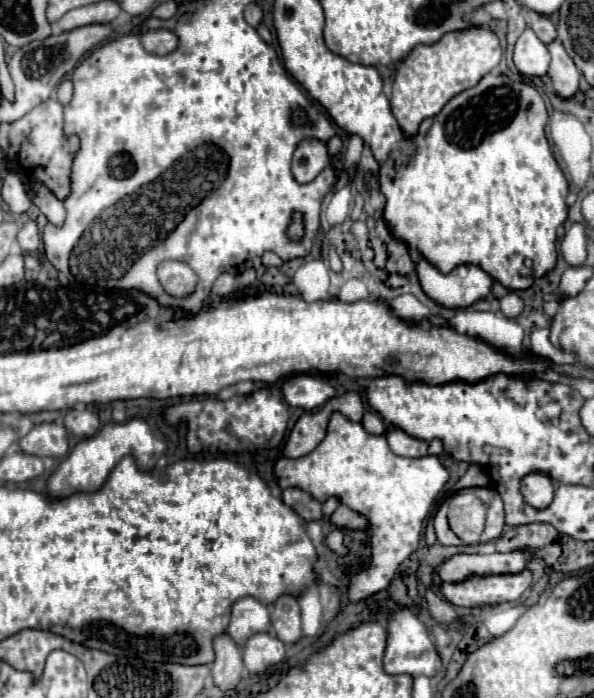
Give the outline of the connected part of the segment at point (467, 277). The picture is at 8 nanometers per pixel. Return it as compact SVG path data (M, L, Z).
M426 259L416 265L420 285L424 293L442 307L460 309L470 307L478 299L486 297L494 279L488 277L478 265L458 265L452 273L444 275Z

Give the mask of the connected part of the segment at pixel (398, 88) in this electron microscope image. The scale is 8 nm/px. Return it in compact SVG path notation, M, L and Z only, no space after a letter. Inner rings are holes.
M470 27L466 31L446 33L434 45L418 45L398 67L392 85L392 115L406 137L416 137L426 117L434 117L440 109L464 89L474 87L486 73L500 63L502 49L498 37L490 29Z

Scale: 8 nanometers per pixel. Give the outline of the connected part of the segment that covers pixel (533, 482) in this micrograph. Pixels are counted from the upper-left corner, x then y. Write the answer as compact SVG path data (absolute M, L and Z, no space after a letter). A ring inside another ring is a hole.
M542 473L526 475L520 483L520 489L522 489L524 501L528 505L532 505L534 509L546 509L554 499L552 479L548 475L542 475Z

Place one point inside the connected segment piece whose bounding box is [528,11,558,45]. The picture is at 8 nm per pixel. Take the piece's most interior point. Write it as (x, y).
(542, 26)

